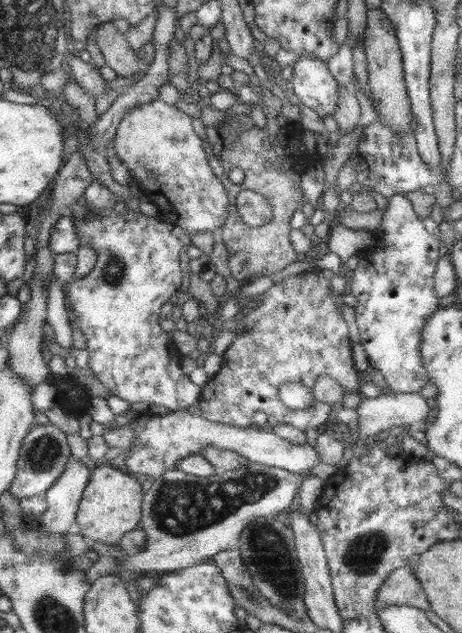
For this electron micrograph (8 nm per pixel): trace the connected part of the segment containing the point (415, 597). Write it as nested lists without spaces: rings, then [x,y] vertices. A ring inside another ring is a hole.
[[[412,564],[392,569],[376,589],[373,607],[377,612],[384,605],[407,605],[425,612],[430,610],[427,598],[412,572]]]

